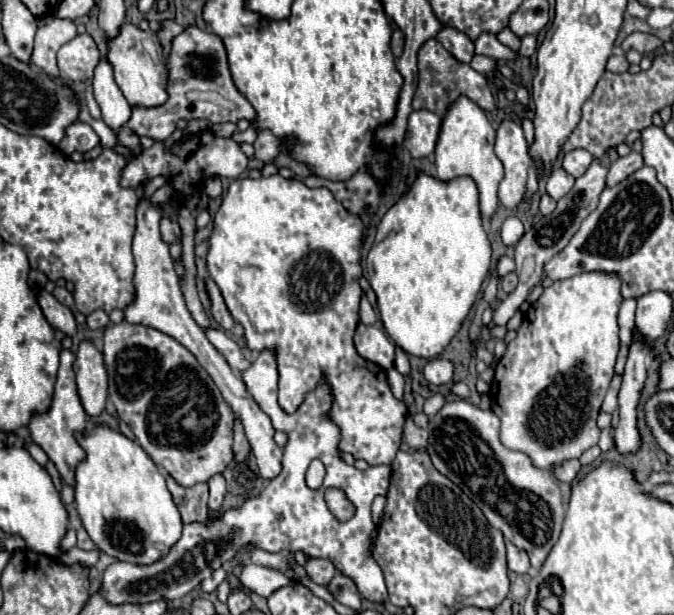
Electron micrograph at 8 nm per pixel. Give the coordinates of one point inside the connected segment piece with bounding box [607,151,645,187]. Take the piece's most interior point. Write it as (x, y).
(624, 166)

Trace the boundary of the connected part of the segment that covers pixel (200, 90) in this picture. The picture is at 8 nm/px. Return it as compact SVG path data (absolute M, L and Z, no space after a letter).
M197 25L185 27L183 33L173 37L169 57L165 59L167 67L167 101L157 107L133 107L131 117L125 123L129 131L137 137L151 137L155 141L165 141L173 135L175 125L179 119L205 119L209 123L223 123L231 121L237 123L239 119L255 119L253 105L237 91L229 63L227 51L219 35L205 33Z

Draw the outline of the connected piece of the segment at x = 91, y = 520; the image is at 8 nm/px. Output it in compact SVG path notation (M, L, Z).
M109 427L77 435L77 441L85 449L87 459L79 463L75 473L75 505L89 537L103 553L119 561L157 563L177 543L183 529L163 473L139 443Z

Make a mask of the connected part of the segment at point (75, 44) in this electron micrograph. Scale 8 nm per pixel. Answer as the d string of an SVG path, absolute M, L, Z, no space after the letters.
M87 33L71 39L57 53L57 65L61 73L75 83L91 79L97 63L99 63L99 49Z

